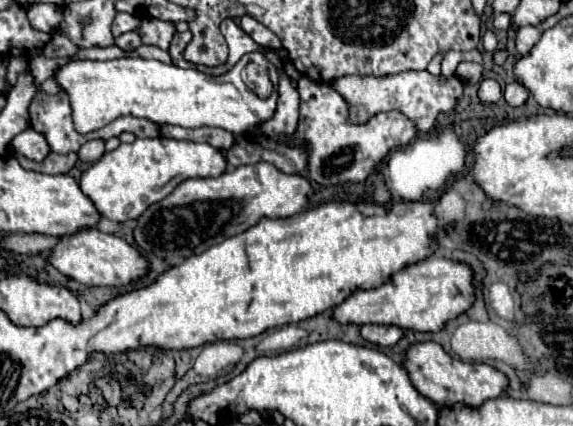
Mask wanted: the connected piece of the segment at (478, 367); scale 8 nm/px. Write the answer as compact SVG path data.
M433 341L411 345L411 349L407 351L405 367L409 371L409 377L415 389L441 409L445 407L451 409L459 403L471 409L479 409L487 399L497 399L505 395L509 389L509 379L495 367L487 363L465 363L465 361L453 359L441 349L441 345Z

